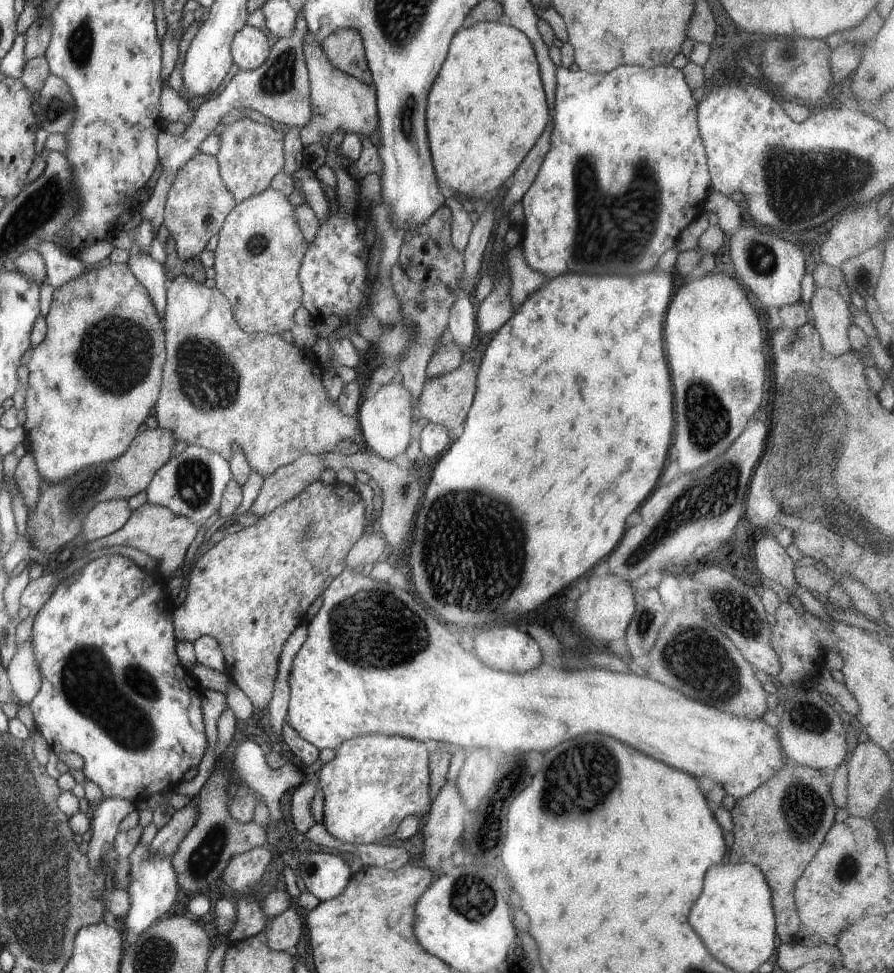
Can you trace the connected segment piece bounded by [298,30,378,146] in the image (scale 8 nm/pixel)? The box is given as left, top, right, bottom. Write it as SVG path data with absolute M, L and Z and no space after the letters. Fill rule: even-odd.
M310 30L302 40L302 50L304 50L304 60L309 72L310 101L312 102L312 118L298 134L302 144L306 146L329 142L336 130L369 137L374 130L378 129L375 88L334 68L322 44L316 42Z

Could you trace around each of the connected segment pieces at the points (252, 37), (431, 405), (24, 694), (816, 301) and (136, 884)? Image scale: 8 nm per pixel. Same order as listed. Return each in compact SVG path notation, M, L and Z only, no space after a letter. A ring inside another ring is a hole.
M242 26L231 43L234 63L240 70L259 68L269 56L270 42L263 29Z
M466 361L461 366L444 376L436 376L432 380L426 380L424 390L418 398L418 413L430 423L440 424L446 430L465 425L466 418L472 407L477 390L478 366L474 362Z
M32 636L16 646L16 652L5 669L16 699L22 704L30 705L42 687L42 676L37 655L34 654Z
M816 288L811 301L814 327L822 346L832 356L842 356L851 351L848 326L852 323L850 304L836 289Z
M139 841L128 858L130 860L130 886L126 892L130 896L130 908L128 908L124 924L138 935L148 930L158 918L168 913L178 898L180 888L170 856L156 860L156 854L150 852L149 845Z

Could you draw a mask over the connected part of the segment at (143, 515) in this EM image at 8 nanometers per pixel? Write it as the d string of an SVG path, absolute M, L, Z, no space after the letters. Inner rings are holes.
M142 504L131 513L130 519L117 531L109 536L90 541L86 544L86 550L95 551L108 546L129 546L144 552L157 562L156 571L164 578L176 577L181 574L185 555L196 538L199 525L192 522L186 516L174 514L164 506L154 504Z

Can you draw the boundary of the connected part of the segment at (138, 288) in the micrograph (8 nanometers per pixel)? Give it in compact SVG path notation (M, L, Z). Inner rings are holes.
M111 263L105 268L96 268L90 272L84 272L82 276L66 282L64 286L54 290L52 296L52 304L50 312L46 316L46 324L48 332L43 342L40 342L28 362L29 376L26 389L23 393L26 397L24 402L24 412L26 413L26 421L24 423L24 432L26 439L29 440L30 454L34 456L34 464L36 464L36 472L41 482L50 482L56 484L64 478L74 476L76 472L84 470L90 466L102 464L102 462L112 462L114 458L120 458L132 443L132 440L138 435L138 427L144 423L149 417L150 410L156 404L160 395L160 382L162 382L162 368L166 361L165 348L165 328L162 326L162 318L158 316L148 292L144 290L144 286L138 282L136 276L130 270L128 264Z

